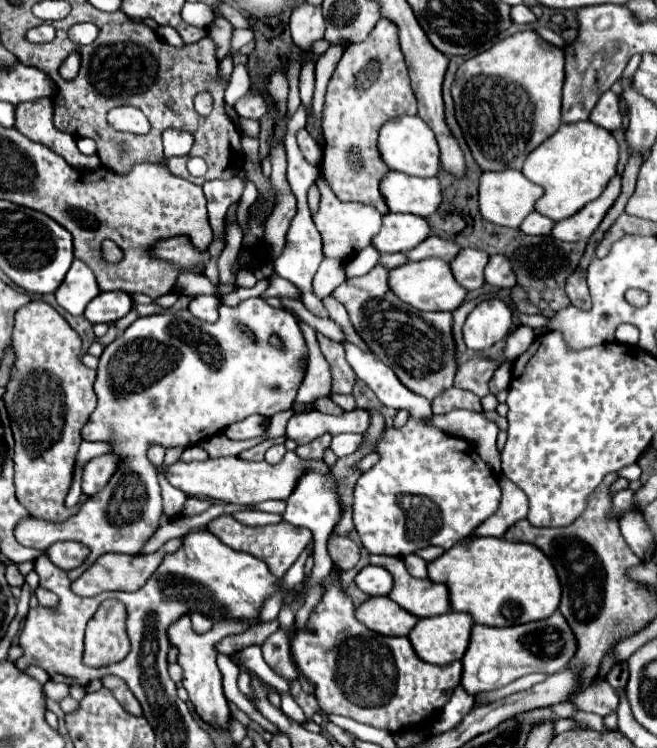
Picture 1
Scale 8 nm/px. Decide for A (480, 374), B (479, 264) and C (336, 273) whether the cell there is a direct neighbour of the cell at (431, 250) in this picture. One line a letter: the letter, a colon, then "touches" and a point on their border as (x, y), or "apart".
A: apart
B: touches (457, 255)
C: apart

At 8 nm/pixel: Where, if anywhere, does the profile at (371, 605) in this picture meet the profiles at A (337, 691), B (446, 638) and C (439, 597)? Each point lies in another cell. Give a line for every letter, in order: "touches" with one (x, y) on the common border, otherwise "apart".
A: touches (375, 630)
B: touches (413, 626)
C: touches (402, 607)

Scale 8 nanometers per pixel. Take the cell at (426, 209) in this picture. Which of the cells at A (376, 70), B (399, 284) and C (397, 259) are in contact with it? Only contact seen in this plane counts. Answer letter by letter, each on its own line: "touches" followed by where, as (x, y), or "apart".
A: touches (382, 193)
B: apart
C: apart

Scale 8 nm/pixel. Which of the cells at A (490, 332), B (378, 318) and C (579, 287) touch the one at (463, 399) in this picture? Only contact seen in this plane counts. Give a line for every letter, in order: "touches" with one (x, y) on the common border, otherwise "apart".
A: apart
B: touches (441, 392)
C: apart

